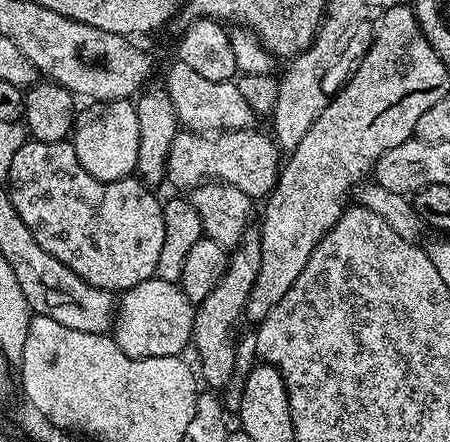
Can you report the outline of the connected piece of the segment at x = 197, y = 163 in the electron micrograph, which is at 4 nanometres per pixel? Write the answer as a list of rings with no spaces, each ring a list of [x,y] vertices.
[[[240,128],[234,132],[215,132],[202,134],[188,130],[178,131],[166,158],[165,175],[168,183],[177,188],[192,190],[198,184],[220,182],[230,184],[251,198],[268,197],[277,185],[279,149],[268,135],[258,130]]]

